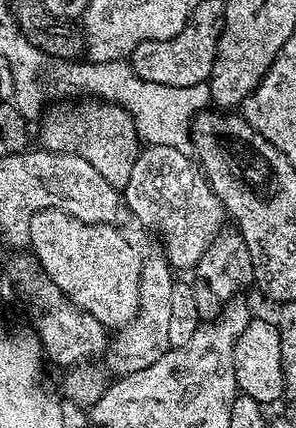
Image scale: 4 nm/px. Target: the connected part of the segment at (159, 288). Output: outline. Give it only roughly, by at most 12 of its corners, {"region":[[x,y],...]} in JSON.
{"region":[[148,258],[141,306],[116,330],[103,362],[117,377],[169,350],[175,273]]}

